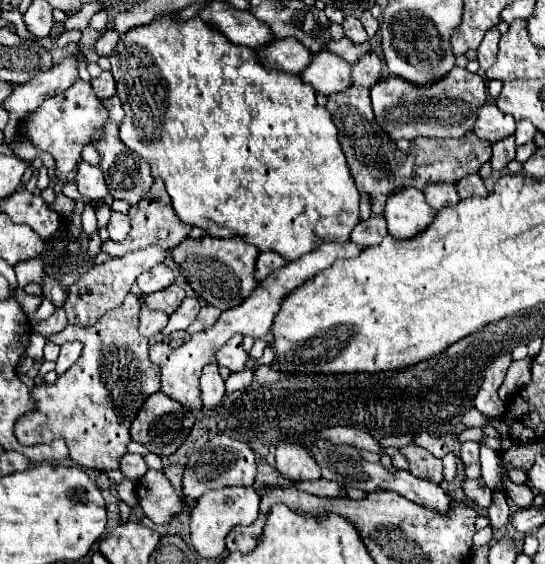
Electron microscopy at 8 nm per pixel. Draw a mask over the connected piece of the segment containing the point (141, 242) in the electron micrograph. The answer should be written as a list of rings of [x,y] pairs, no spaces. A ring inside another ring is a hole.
[[[160,179],[154,181],[152,189],[148,191],[148,195],[138,203],[138,205],[132,205],[130,207],[130,221],[132,221],[132,229],[128,233],[128,237],[122,241],[122,243],[108,243],[104,245],[104,253],[108,253],[110,257],[122,257],[124,253],[128,251],[136,251],[136,249],[144,249],[148,245],[158,245],[160,249],[174,249],[178,243],[182,243],[186,237],[188,237],[188,231],[192,229],[190,225],[182,223],[176,215],[174,215],[174,209],[172,209],[172,203],[170,203],[170,197],[164,189],[164,183]]]

